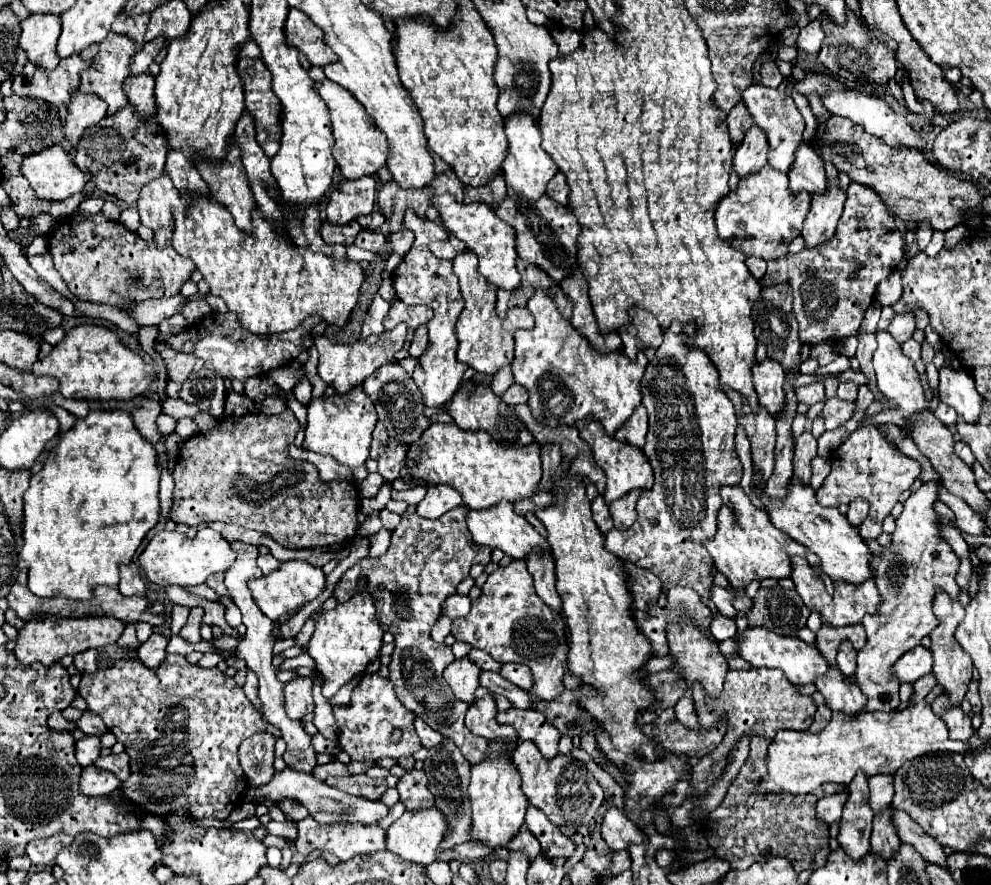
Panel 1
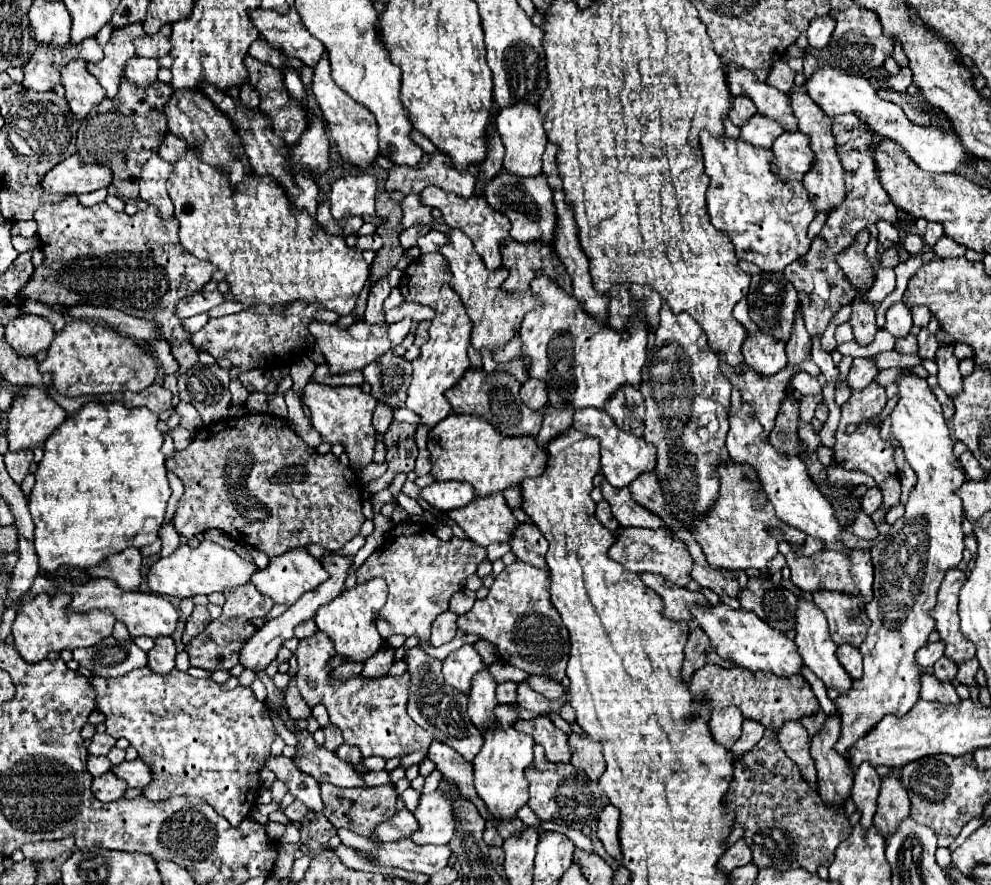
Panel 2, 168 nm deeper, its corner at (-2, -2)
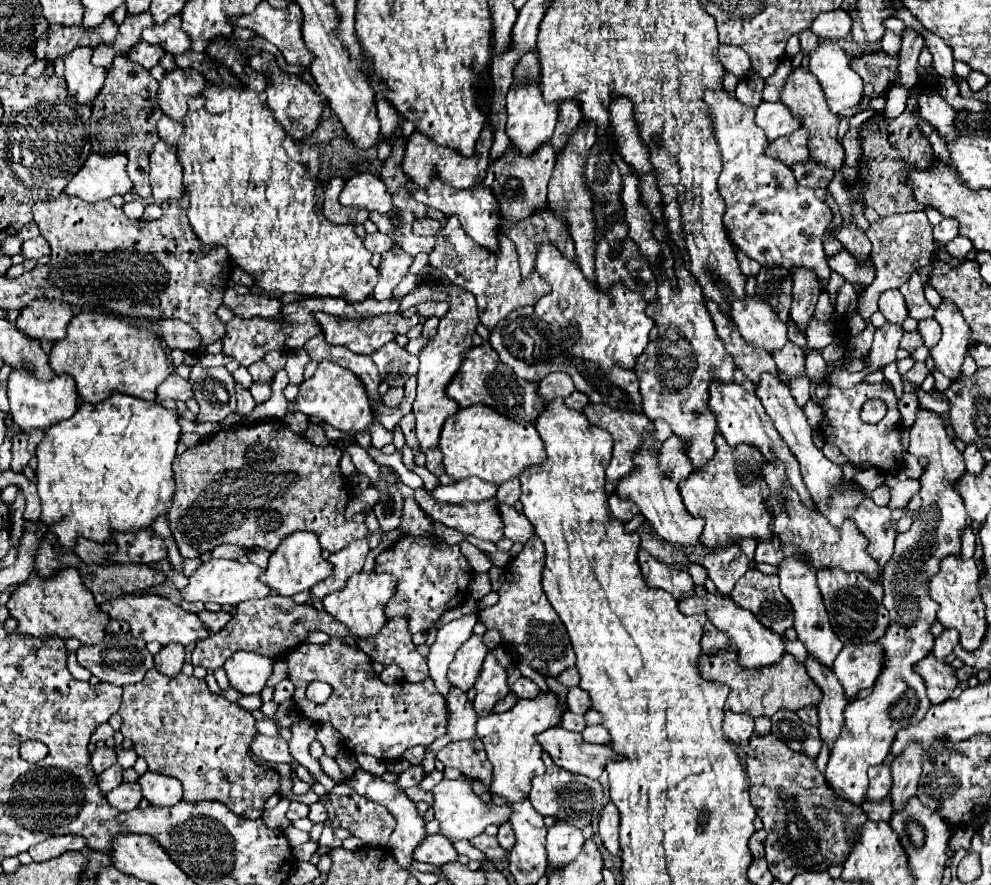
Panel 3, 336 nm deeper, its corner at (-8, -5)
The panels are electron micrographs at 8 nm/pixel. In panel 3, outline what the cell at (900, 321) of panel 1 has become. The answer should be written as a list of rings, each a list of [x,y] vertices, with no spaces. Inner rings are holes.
[[[900,290],[882,292],[878,306],[880,306],[880,312],[886,316],[886,320],[892,322],[892,324],[902,326],[904,320],[908,318],[908,308],[904,304],[904,298],[902,298]]]

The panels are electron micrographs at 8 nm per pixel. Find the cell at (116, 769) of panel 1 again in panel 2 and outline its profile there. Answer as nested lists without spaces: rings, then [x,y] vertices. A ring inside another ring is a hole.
[[[142,759],[124,761],[124,763],[116,765],[112,769],[112,773],[116,773],[120,779],[124,779],[128,783],[128,787],[138,787],[138,789],[144,789],[152,781],[152,771]]]

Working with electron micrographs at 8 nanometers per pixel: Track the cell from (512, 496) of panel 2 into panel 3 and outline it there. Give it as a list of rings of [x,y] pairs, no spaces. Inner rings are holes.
[[[512,478],[508,482],[504,482],[502,486],[498,486],[498,494],[496,498],[502,502],[502,504],[508,504],[508,506],[514,506],[520,498],[520,482],[518,478]]]

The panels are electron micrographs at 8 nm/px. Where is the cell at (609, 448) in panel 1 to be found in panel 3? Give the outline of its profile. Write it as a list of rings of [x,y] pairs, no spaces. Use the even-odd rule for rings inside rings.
[[[588,404],[584,414],[592,424],[610,432],[614,438],[614,452],[610,466],[606,468],[606,480],[618,484],[622,478],[636,472],[634,454],[642,446],[644,432],[654,432],[654,424],[644,414],[610,410],[604,404]]]

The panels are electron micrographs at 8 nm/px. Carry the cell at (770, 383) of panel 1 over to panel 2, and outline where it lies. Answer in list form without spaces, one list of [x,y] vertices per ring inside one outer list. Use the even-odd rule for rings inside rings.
[[[762,331],[746,335],[742,355],[744,361],[764,377],[770,377],[786,367],[784,343],[772,339],[772,335],[764,335]]]

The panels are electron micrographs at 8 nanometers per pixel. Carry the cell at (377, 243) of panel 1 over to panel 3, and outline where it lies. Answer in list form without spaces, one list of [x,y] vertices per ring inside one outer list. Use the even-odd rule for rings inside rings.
[[[374,232],[374,234],[368,234],[366,240],[364,240],[364,246],[370,250],[370,252],[378,252],[378,254],[384,254],[392,248],[392,240],[382,234],[382,232]]]

